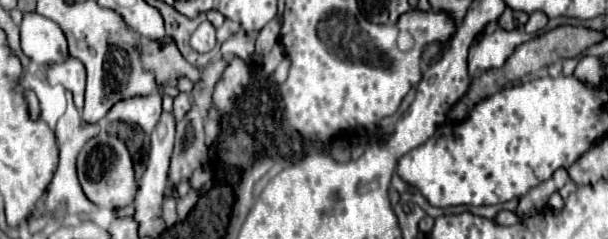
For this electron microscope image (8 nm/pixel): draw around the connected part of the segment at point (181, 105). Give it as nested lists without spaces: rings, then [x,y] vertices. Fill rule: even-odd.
[[[179,93],[179,97],[175,97],[175,109],[173,109],[175,119],[177,119],[177,121],[183,119],[183,115],[187,115],[189,109],[191,109],[191,99],[189,99],[189,95]]]

